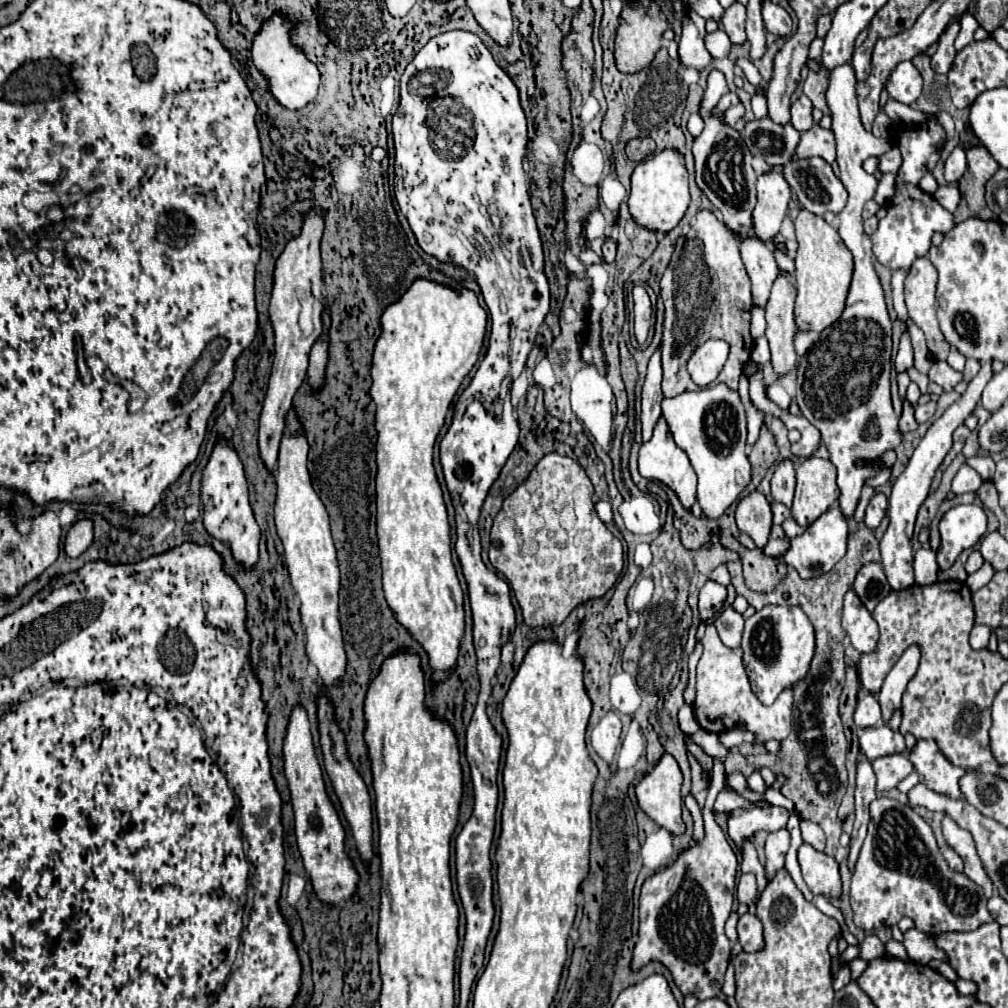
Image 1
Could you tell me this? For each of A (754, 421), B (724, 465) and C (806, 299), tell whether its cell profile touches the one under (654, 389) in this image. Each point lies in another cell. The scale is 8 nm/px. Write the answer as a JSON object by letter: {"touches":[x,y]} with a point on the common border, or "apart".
{"A":"apart","B":{"touches":[661,406]},"C":"apart"}

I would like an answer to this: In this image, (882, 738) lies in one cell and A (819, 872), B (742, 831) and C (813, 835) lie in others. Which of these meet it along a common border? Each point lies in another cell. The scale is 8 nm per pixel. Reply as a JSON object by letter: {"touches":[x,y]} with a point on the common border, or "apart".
{"A":"apart","B":"apart","C":"apart"}

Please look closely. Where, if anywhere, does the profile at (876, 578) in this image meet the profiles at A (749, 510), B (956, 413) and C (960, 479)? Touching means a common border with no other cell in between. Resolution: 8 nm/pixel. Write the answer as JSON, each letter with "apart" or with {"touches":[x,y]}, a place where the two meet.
{"A":"apart","B":{"touches":[885,575]},"C":"apart"}

